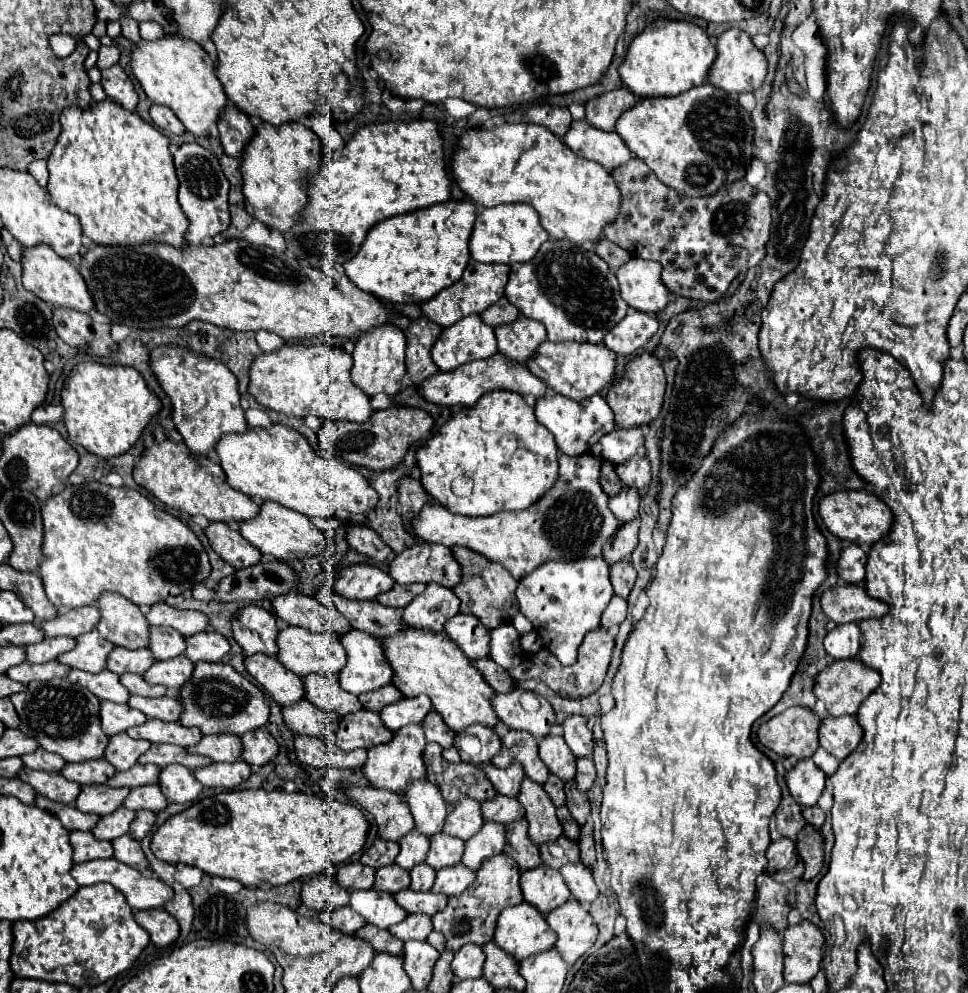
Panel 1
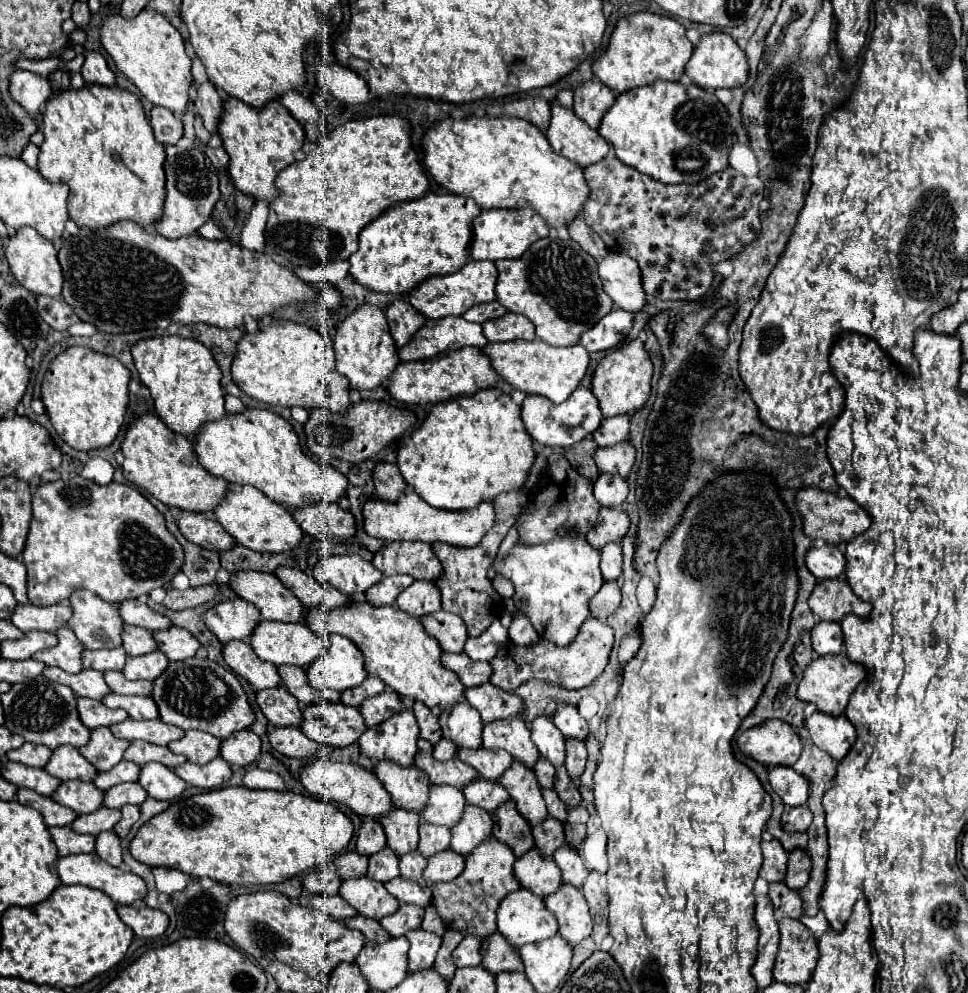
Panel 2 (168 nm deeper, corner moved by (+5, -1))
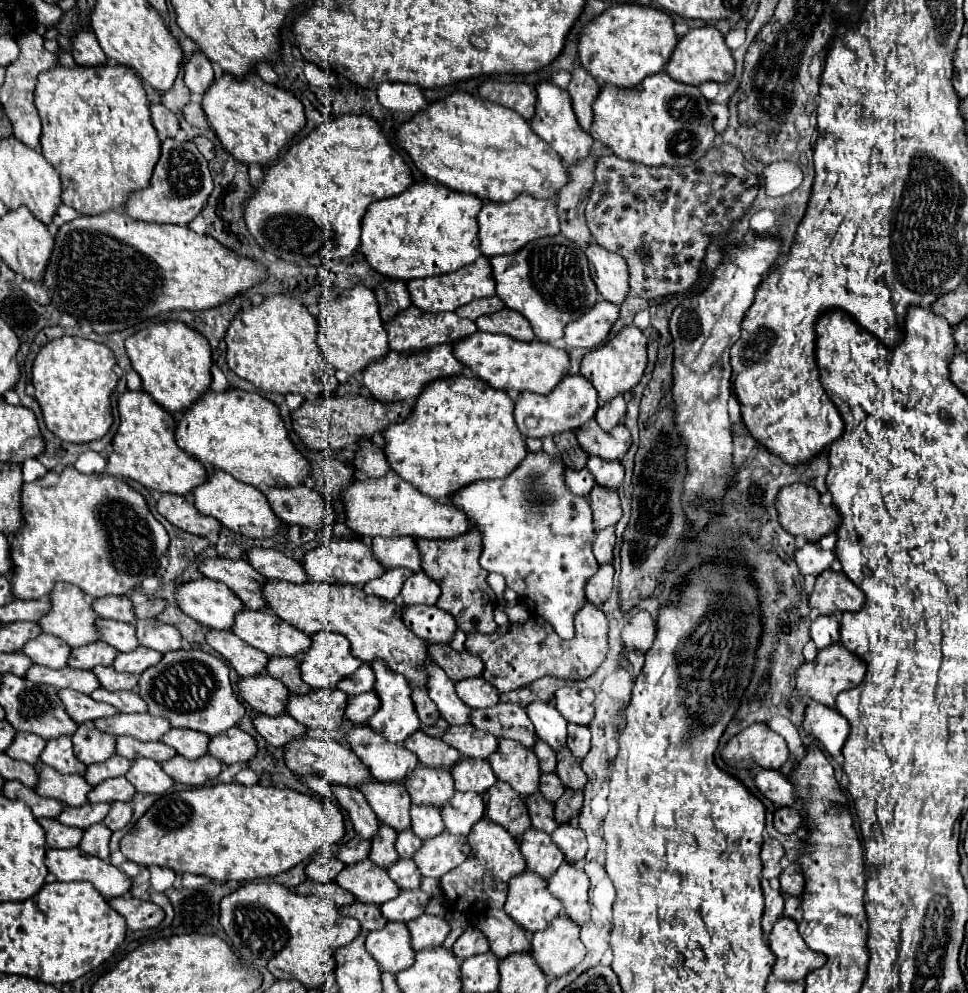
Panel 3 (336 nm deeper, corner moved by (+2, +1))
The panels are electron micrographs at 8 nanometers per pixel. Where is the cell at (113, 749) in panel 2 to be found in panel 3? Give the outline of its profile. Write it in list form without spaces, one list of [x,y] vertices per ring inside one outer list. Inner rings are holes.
[[[86,721],[78,727],[78,731],[72,737],[74,743],[74,753],[76,757],[86,763],[102,763],[116,755],[116,737],[104,731],[98,731],[92,721]]]

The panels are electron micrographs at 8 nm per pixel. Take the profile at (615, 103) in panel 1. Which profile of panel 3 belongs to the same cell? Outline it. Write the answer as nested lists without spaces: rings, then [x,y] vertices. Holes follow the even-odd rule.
[[[576,67],[572,71],[572,81],[568,85],[568,93],[572,97],[572,107],[578,117],[578,123],[584,129],[590,129],[590,123],[594,119],[592,105],[594,105],[594,99],[598,97],[600,89],[602,87],[598,85],[598,81],[592,75],[588,75],[586,69]]]

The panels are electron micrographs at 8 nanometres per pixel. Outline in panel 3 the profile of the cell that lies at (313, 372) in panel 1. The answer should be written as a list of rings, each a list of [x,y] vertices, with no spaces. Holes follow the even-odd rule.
[[[270,295],[260,307],[240,311],[226,331],[228,367],[266,393],[324,395],[340,385],[336,369],[326,363],[318,347],[318,321],[302,303],[286,295]]]

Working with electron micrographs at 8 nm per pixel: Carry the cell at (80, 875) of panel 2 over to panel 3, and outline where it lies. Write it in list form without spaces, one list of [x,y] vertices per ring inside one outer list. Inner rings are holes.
[[[48,849],[46,867],[58,881],[90,881],[106,899],[122,897],[132,887],[124,871],[78,849]]]

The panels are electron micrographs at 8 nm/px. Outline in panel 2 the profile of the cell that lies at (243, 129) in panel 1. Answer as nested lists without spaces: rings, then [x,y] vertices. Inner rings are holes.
[[[205,81],[201,85],[195,85],[193,103],[195,103],[195,109],[201,115],[205,127],[211,133],[217,133],[217,121],[219,121],[219,115],[221,115],[223,99],[219,97],[215,85],[209,83],[209,81]]]

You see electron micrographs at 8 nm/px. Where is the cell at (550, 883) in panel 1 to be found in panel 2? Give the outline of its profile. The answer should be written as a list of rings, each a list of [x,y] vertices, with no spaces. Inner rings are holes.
[[[529,849],[515,861],[515,877],[523,887],[539,897],[549,897],[559,889],[561,869],[553,857],[543,855],[539,849]]]

